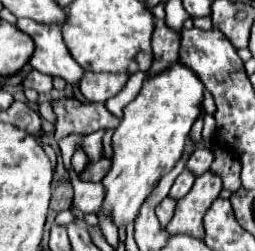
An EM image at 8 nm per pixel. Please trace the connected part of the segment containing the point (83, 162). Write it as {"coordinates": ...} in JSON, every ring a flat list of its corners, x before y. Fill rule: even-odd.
{"coordinates":[[77,148,75,154,73,154,73,170,75,170,77,174,81,174,81,172,87,168,87,164,89,164,87,154,85,154,81,148]]}

